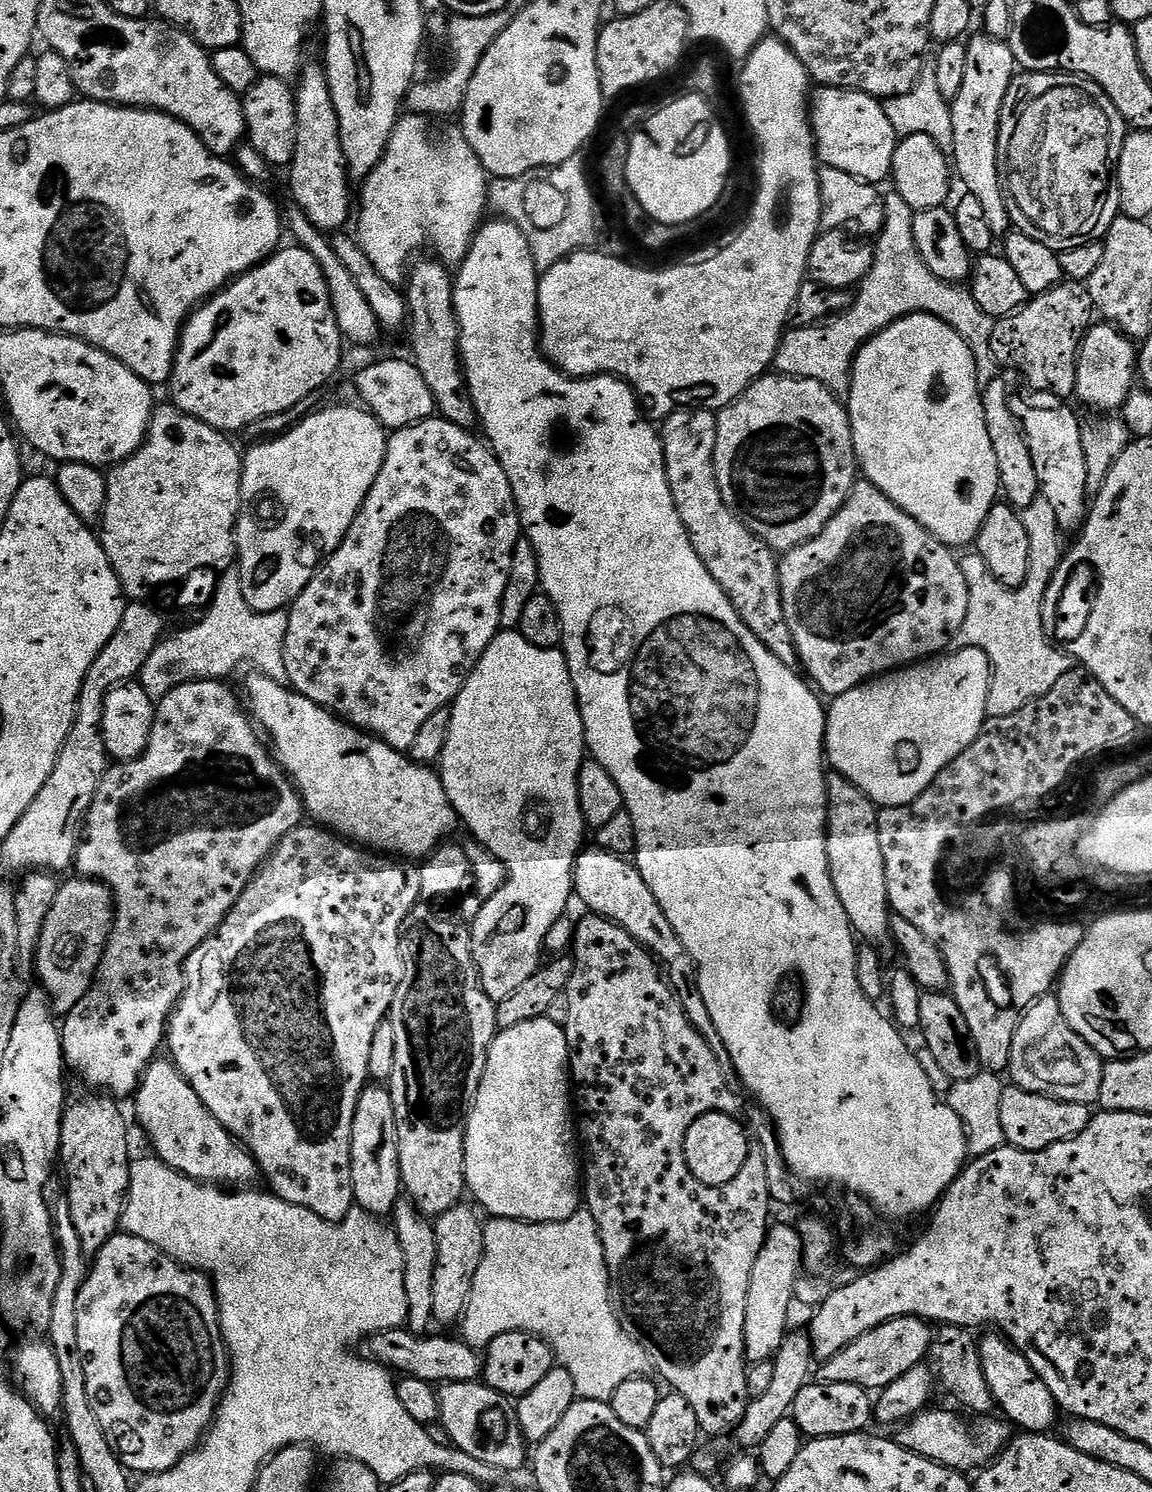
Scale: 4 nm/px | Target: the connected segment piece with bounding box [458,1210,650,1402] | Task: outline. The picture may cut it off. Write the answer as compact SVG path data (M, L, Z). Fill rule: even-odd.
M581 1210L562 1222L530 1224L527 1220L487 1221L484 1238L484 1257L466 1302L466 1310L459 1321L462 1339L471 1348L483 1350L498 1334L529 1332L541 1336L552 1348L555 1363L570 1370L574 1378L577 1397L581 1400L611 1401L614 1390L630 1378L643 1376L649 1371L650 1361L646 1350L622 1330L612 1309L612 1293L608 1267L604 1261L598 1226L588 1211Z

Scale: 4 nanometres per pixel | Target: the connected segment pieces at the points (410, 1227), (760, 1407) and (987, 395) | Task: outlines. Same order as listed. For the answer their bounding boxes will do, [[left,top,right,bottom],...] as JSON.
[[390,1198,438,1334],[734,1330,814,1450],[982,378,1040,510]]

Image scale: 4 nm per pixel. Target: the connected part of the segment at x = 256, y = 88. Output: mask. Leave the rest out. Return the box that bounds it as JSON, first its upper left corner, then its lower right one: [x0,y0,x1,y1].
[242,75,298,169]

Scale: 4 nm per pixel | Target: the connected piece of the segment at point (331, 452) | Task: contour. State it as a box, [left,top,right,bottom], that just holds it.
[236,404,389,612]

